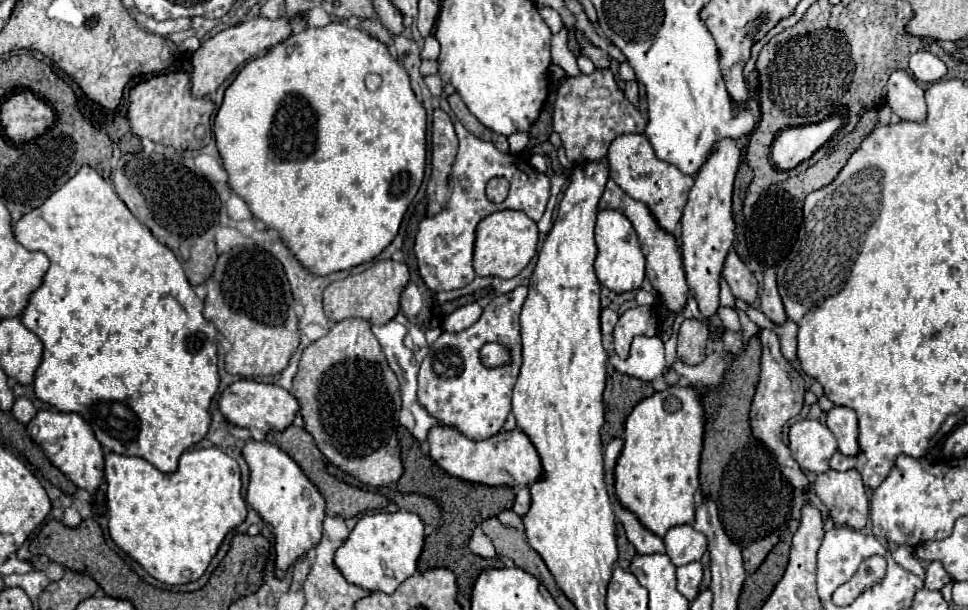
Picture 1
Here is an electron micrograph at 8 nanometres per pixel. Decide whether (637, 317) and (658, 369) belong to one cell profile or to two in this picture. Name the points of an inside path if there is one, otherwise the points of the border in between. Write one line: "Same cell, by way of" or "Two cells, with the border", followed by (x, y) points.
Two cells, with the border (615, 353), (621, 359), (626, 359), (629, 356), (629, 351), (634, 338), (637, 338), (638, 336), (652, 337), (659, 335)

